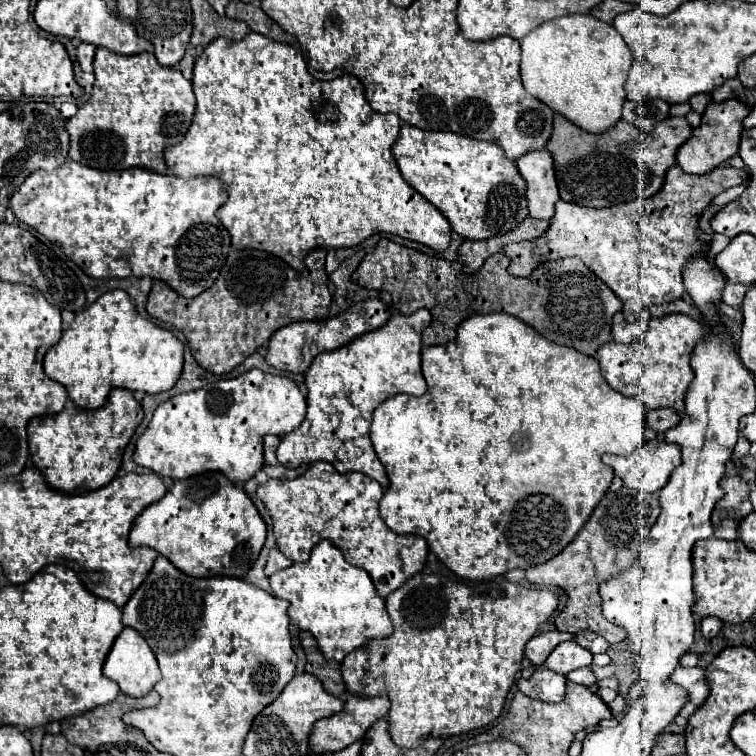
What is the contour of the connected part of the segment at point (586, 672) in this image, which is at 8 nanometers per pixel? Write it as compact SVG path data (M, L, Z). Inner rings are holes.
M578 668L574 672L568 674L568 680L570 682L578 682L578 684L584 684L584 686L592 686L598 682L596 674L590 670L590 668Z

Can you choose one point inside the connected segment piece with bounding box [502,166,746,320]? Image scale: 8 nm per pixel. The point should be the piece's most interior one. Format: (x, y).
(637, 249)

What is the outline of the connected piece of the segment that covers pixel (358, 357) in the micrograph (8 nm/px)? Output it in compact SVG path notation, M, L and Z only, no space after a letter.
M418 310L410 316L392 314L384 326L362 334L362 338L354 338L350 344L334 352L318 354L306 372L306 418L296 430L282 438L276 450L278 462L288 468L298 468L300 464L324 460L342 474L362 472L386 490L388 476L368 436L372 412L386 398L398 392L412 396L422 396L426 392L426 382L420 370L420 330L428 324L428 310Z

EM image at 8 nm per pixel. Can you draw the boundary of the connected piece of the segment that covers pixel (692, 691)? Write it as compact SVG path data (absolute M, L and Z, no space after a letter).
M676 668L670 674L670 682L682 686L688 692L688 702L700 706L708 696L708 682L702 668Z

